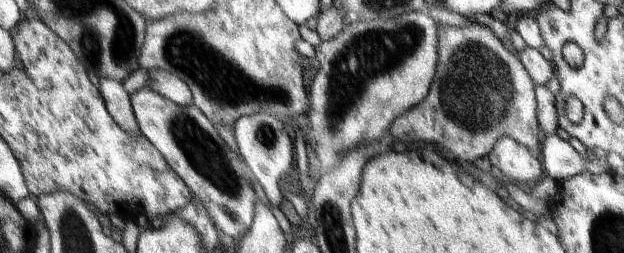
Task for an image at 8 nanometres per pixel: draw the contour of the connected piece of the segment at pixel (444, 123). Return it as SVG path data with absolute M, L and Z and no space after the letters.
M438 23L438 62L436 63L436 74L434 80L432 81L432 86L426 98L415 107L412 107L410 110L403 112L401 116L395 118L388 128L388 133L391 134L391 137L394 141L400 140L401 142L426 142L428 144L439 144L444 146L446 150L449 150L454 154L457 160L464 160L466 162L474 163L478 158L484 158L491 153L491 150L494 148L496 140L502 138L502 136L508 136L527 148L536 158L542 156L542 139L543 134L538 126L538 118L536 118L536 108L537 102L535 99L535 84L532 82L532 78L528 76L528 72L522 63L520 62L519 57L514 52L510 52L506 46L502 43L500 38L496 37L496 34L492 32L490 27L487 25L478 24L468 24L468 26L463 27L453 27L446 26Z

